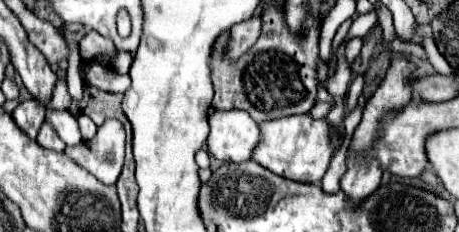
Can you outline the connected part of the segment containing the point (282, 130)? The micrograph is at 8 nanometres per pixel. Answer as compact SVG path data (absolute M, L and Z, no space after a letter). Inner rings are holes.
M309 113L293 115L277 121L263 121L259 123L259 129L261 141L253 151L253 161L285 179L293 179L299 183L321 181L333 155L333 149L329 145L329 125L323 119L313 119Z

